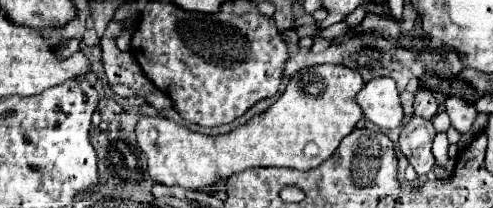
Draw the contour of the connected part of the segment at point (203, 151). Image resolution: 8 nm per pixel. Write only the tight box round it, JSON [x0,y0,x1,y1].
[136,64,364,190]

